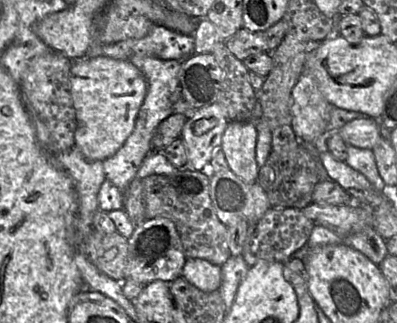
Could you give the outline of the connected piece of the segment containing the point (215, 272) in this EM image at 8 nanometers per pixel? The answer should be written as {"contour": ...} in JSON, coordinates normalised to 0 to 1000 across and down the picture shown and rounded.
{"contour":[[[471,799],[456,854],[514,904],[549,898],[557,882],[557,827],[501,799]]]}

